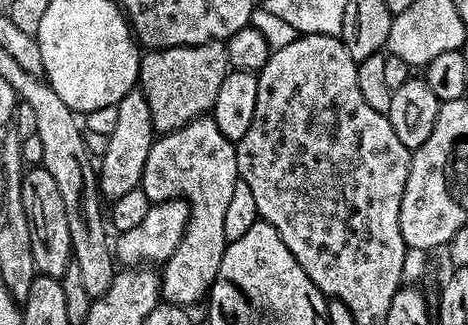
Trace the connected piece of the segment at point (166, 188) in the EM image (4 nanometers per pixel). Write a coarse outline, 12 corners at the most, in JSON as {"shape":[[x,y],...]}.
{"shape":[[210,114],[159,135],[140,187],[185,200],[165,303],[207,299],[228,243],[235,141]]}

